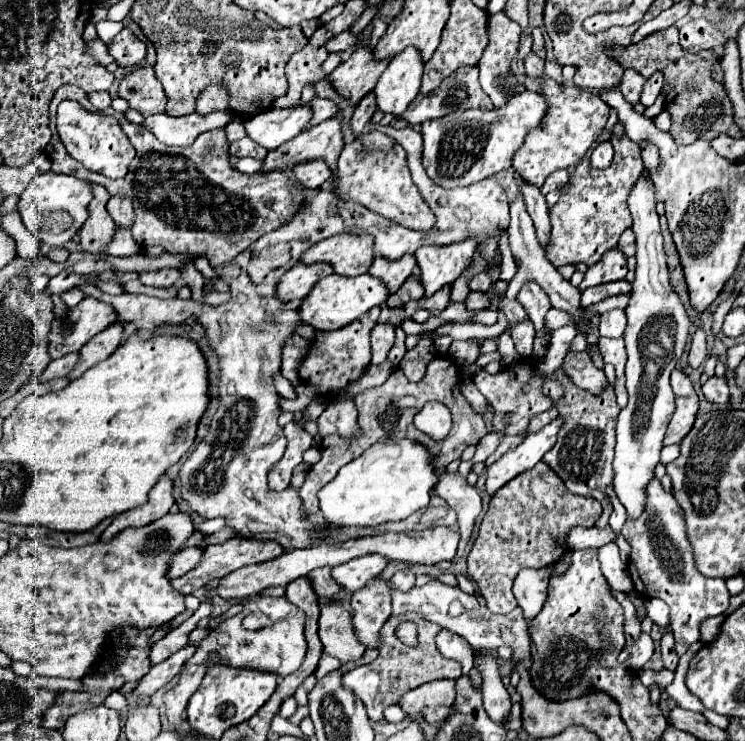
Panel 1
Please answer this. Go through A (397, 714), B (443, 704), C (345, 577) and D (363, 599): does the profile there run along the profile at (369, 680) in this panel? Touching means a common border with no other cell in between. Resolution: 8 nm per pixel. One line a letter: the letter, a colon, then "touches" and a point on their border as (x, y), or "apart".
A: touches (385, 709)
B: touches (424, 683)
C: apart
D: touches (380, 630)

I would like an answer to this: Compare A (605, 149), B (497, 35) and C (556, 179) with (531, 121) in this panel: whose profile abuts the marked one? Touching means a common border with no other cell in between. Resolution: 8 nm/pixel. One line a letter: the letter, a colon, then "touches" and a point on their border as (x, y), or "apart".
A: apart
B: touches (504, 104)
C: apart

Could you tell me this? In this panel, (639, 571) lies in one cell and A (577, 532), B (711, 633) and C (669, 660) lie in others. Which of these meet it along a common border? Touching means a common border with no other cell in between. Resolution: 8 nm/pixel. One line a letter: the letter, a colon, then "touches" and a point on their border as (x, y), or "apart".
A: touches (628, 545)
B: touches (703, 621)
C: touches (674, 643)

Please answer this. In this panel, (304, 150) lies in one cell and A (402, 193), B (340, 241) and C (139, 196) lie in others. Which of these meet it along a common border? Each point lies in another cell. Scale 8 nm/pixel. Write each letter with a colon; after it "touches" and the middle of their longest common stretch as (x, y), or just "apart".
A: touches (338, 157)
B: apart
C: touches (272, 170)

